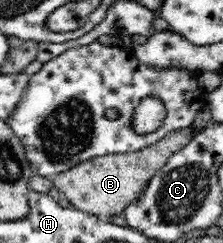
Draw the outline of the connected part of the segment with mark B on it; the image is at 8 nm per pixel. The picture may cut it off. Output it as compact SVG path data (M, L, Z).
M188 127L170 132L154 145L135 152L93 157L69 171L52 176L50 180L59 192L66 195L72 207L105 218L118 215L143 192L150 179L166 165L168 158L190 143L195 136L191 134L191 129L192 127Z

